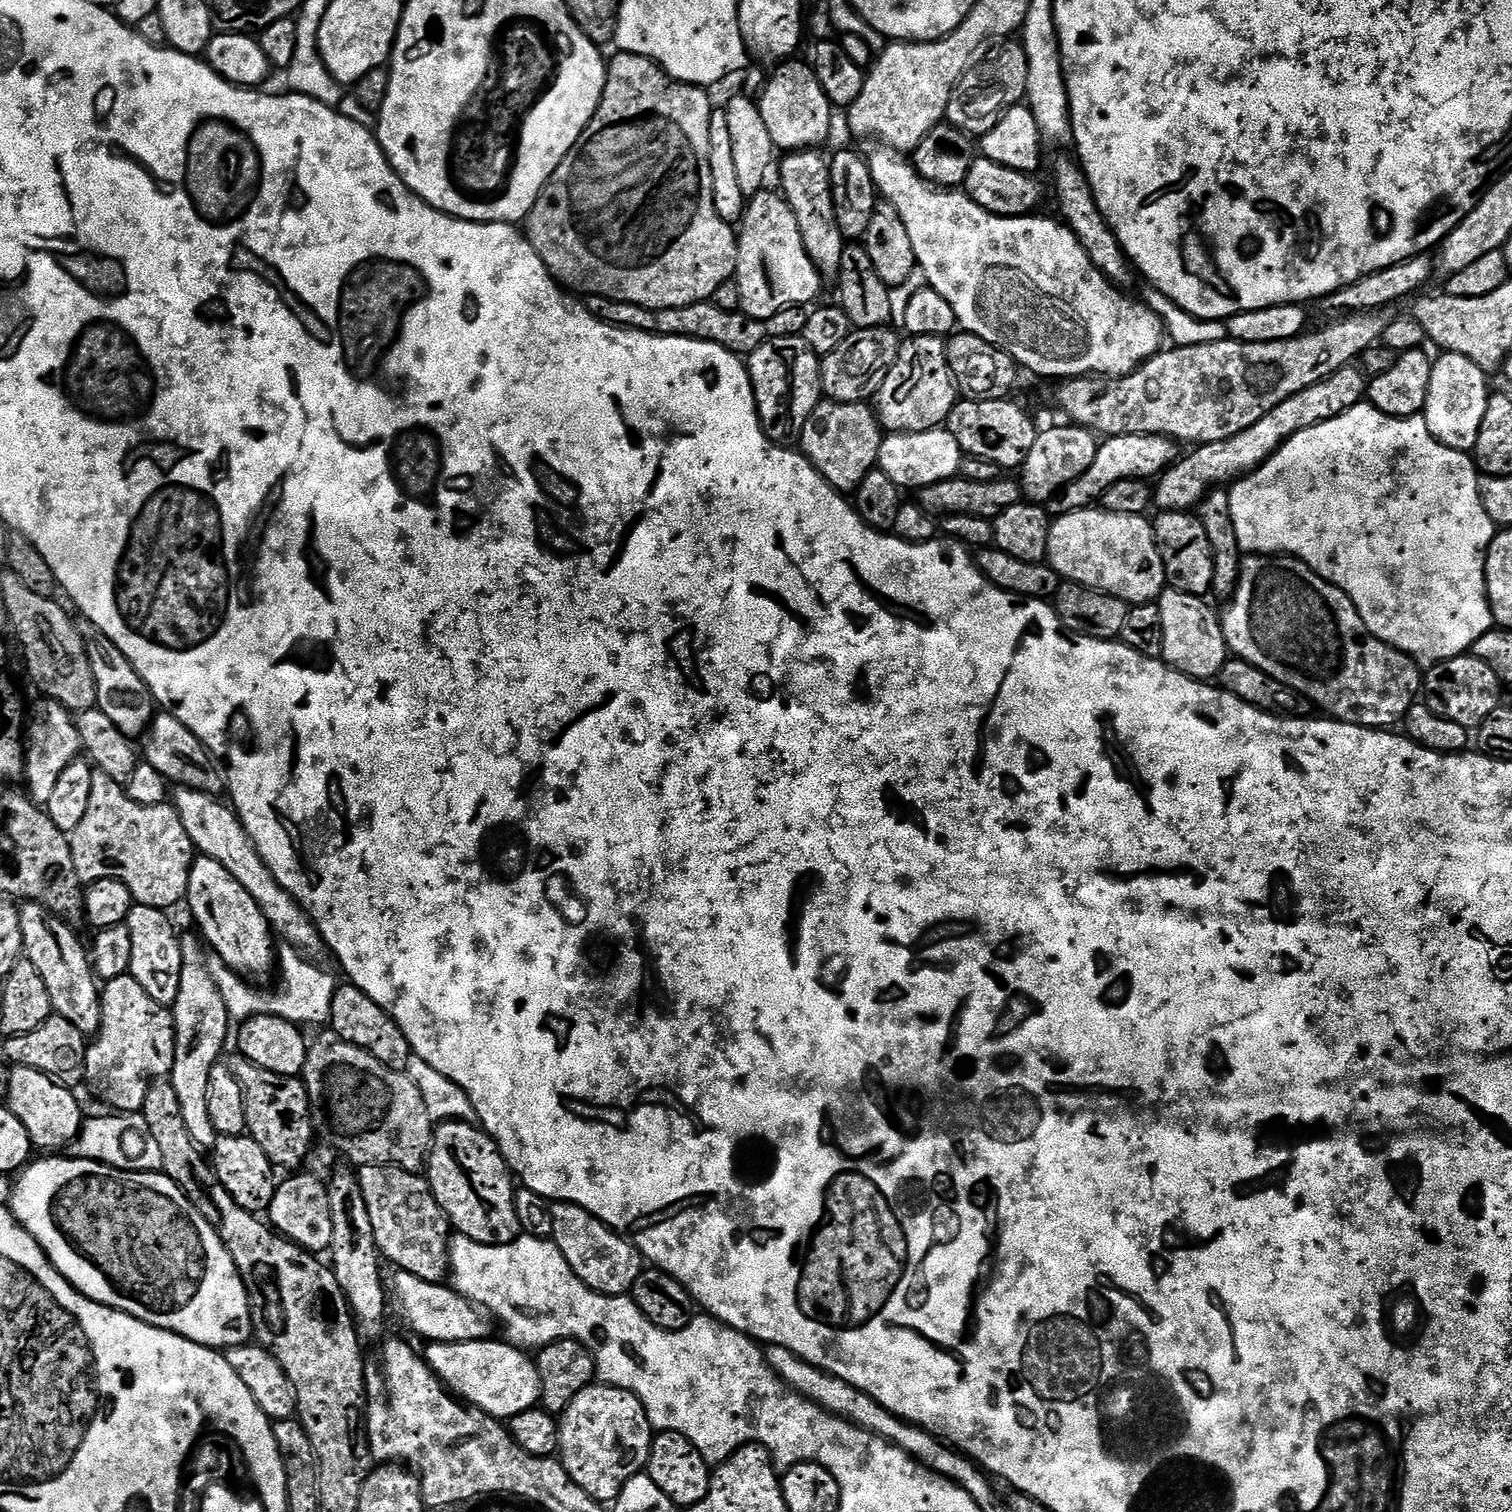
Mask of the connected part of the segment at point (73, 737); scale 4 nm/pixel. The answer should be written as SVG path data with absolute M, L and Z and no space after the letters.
M40 698L36 705L31 705L30 715L26 720L26 739L24 741L24 774L28 780L27 795L41 806L46 806L54 794L54 785L62 778L62 770L70 766L81 755L80 735L73 713L57 700Z

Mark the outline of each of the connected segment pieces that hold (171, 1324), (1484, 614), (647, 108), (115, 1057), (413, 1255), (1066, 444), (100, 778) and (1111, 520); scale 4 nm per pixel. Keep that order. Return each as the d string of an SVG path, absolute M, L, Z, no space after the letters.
M64 1154L49 1156L49 1160L33 1159L19 1173L10 1207L16 1221L42 1246L48 1261L82 1295L207 1348L227 1350L253 1339L248 1291L230 1250L170 1177L163 1171L127 1172Z
M1361 402L1338 414L1338 418L1330 418L1326 422L1294 434L1265 464L1237 479L1230 488L1230 514L1234 518L1234 534L1238 534L1241 553L1283 554L1296 557L1348 595L1370 634L1402 650L1417 664L1431 666L1455 656L1465 655L1474 646L1474 642L1482 638L1482 634L1494 627L1484 567L1488 547L1498 528L1492 523L1490 514L1486 514L1486 506L1482 506L1480 478L1481 473L1476 467L1475 459L1467 452L1459 452L1438 442L1438 438L1434 438L1430 426L1424 421L1423 415L1387 416L1374 405Z
M617 51L615 55L613 60L611 57L607 61L604 93L594 118L580 135L570 154L562 158L558 170L554 170L554 174L538 194L538 202L534 202L530 210L526 221L528 241L530 246L534 246L538 258L542 258L546 270L556 279L557 284L573 293L584 292L585 297L601 296L618 302L630 302L634 306L642 306L655 312L660 312L664 308L703 304L711 301L718 286L735 277L738 258L737 229L722 218L718 218L718 210L714 210L714 178L710 178L710 118L714 105L701 85L675 80L649 56L622 51Z
M132 975L119 976L113 980L107 981L103 985L100 993L100 1028L96 1031L95 1036L91 1037L88 1045L88 1053L86 1054L86 1066L84 1067L84 1084L89 1088L98 1099L104 1104L109 1104L109 1109L115 1110L117 1113L140 1112L146 1102L146 1094L148 1093L149 1084L167 1077L174 1066L174 1042L176 1041L176 1023L172 1017L169 1005L154 1002L154 998L150 998L150 994L146 994L146 990L142 990L142 986L138 986L138 982Z
M365 1164L359 1169L362 1194L366 1200L366 1210L370 1212L370 1226L374 1226L374 1238L379 1255L388 1260L401 1272L409 1272L426 1282L440 1282L449 1275L448 1241L450 1225L448 1218L438 1206L430 1190L427 1179L415 1172L407 1172L386 1164Z
M1063 422L1057 428L1037 431L1036 441L1026 454L1026 462L1018 469L1018 483L1025 501L1043 505L1051 496L1056 496L1067 484L1082 478L1094 462L1098 447L1097 433L1091 428L1082 428L1078 424Z
M93 771L90 803L82 822L70 833L74 870L85 885L102 878L114 878L130 890L137 904L172 910L188 895L192 862L198 855L182 818L171 803L142 806L128 796L125 785L114 782L110 774Z
M1103 506L1083 508L1065 516L1055 517L1050 530L1050 546L1047 563L1064 580L1073 580L1100 592L1108 592L1128 601L1129 605L1147 604L1155 601L1166 587L1164 563L1156 545L1156 534L1151 523L1147 524L1144 516L1114 514L1107 512Z

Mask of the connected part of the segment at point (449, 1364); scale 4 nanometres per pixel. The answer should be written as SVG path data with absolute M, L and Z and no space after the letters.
M496 1339L467 1340L457 1344L429 1343L426 1359L449 1392L473 1408L481 1408L492 1419L508 1422L522 1414L522 1410L540 1404L540 1375L535 1359L527 1351Z

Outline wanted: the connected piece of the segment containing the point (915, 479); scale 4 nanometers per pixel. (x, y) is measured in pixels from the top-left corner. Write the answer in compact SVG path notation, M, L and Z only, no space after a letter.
M941 426L931 428L925 432L894 432L885 435L880 447L880 463L878 467L888 475L890 482L894 482L901 490L908 490L908 488L919 490L930 486L934 482L952 479L960 471L961 459L962 453L958 442L954 442L954 434L950 434L947 427Z

